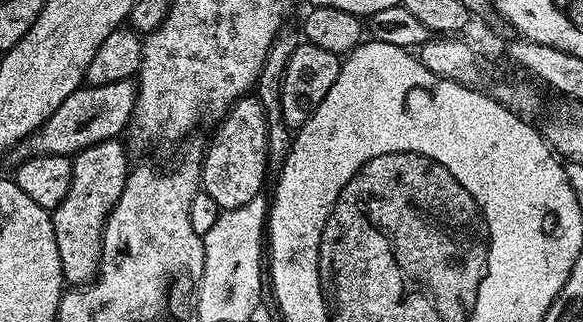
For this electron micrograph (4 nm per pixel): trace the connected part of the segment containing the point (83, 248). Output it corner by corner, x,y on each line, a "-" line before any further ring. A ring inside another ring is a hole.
119,139
101,141
74,156
69,193
65,193
65,201
61,201
61,205
57,205
51,212
53,237
61,257
63,278
68,284
89,283
99,271
103,230
109,213
113,213
113,207
125,189
129,174
127,151
121,144

